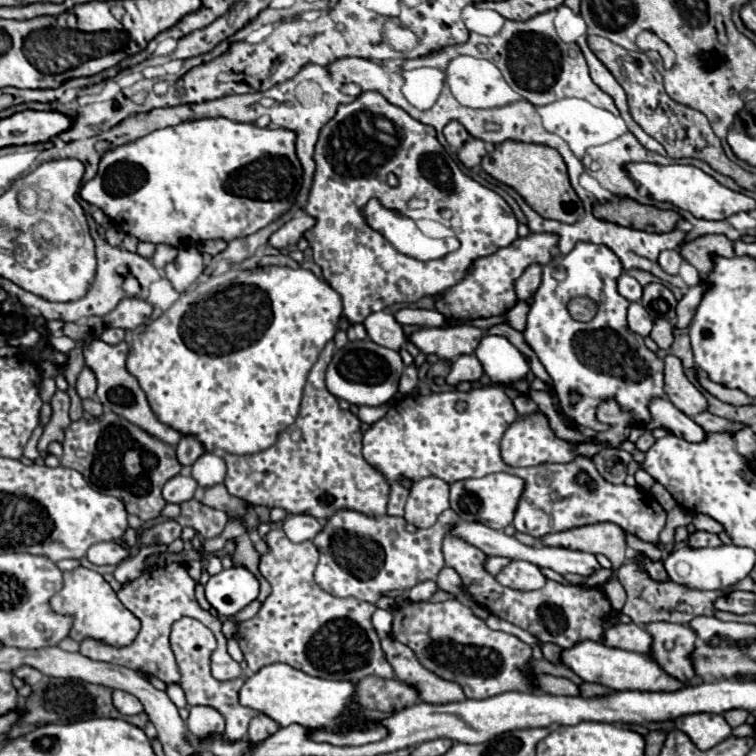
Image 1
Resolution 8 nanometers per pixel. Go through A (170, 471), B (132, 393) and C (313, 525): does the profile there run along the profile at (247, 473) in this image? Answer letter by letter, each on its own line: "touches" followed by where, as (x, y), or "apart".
A: apart
B: apart
C: touches (306, 514)

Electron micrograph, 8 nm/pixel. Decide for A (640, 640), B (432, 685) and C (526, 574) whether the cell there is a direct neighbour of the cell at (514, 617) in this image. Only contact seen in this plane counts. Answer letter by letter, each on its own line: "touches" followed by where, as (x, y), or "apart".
A: touches (601, 632)
B: apart
C: touches (518, 588)

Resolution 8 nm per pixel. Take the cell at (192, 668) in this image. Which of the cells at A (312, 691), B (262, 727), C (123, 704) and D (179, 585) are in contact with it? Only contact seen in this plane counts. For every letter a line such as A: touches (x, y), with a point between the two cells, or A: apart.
A: touches (240, 702)
B: touches (249, 722)
C: apart
D: touches (210, 656)

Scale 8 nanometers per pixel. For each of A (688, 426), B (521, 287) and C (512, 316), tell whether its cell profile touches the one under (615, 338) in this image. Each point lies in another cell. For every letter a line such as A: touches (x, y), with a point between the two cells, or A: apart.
A: touches (648, 407)
B: touches (541, 280)
C: touches (525, 319)

